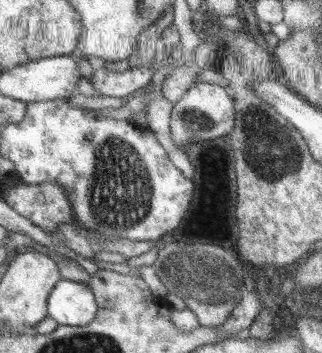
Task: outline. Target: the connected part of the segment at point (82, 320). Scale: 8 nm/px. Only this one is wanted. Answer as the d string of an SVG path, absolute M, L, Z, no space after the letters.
M61 280L47 300L49 318L59 326L87 326L97 318L97 296L85 284Z

